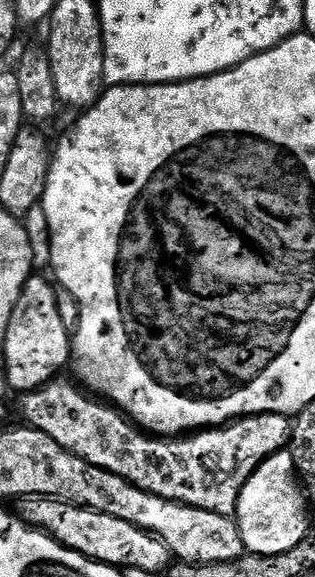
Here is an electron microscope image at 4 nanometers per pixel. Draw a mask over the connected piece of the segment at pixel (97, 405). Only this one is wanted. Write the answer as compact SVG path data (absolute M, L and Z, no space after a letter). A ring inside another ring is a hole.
M65 379L52 380L50 384L36 388L33 392L26 392L20 397L21 412L29 419L26 420L28 427L37 428L55 438L55 442L59 442L63 450L91 462L91 466L111 470L111 474L119 474L119 478L127 478L127 482L151 494L159 494L159 498L177 500L180 504L211 510L215 514L236 517L239 494L251 474L255 474L255 470L264 460L282 451L291 440L290 417L274 412L242 416L228 424L198 430L192 434L182 434L176 438L150 434L134 424L120 408L104 399L86 394L72 379Z

